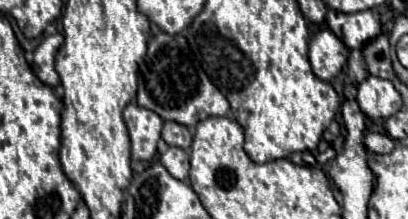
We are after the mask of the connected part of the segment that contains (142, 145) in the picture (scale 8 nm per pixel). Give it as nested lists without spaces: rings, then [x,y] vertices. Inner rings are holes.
[[[128,104],[124,108],[124,122],[132,140],[132,162],[152,160],[156,154],[156,144],[162,132],[162,118],[152,110]]]

